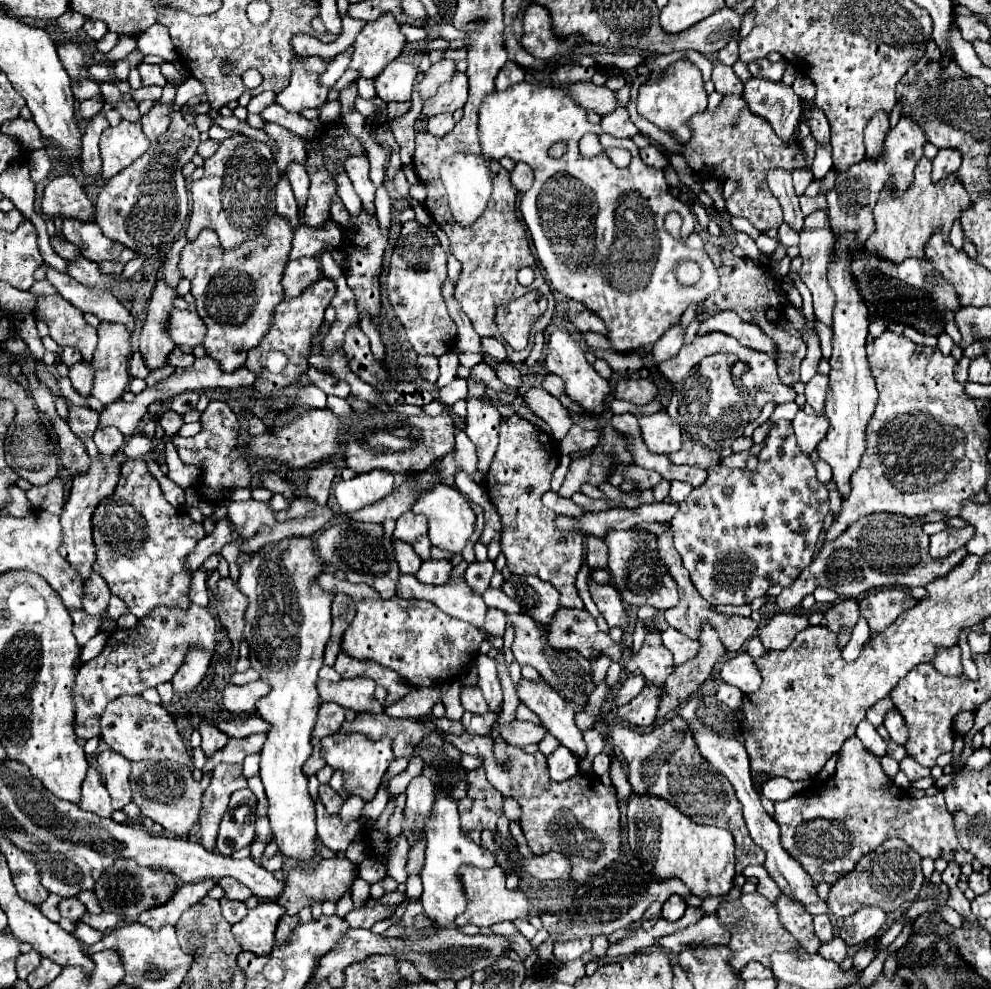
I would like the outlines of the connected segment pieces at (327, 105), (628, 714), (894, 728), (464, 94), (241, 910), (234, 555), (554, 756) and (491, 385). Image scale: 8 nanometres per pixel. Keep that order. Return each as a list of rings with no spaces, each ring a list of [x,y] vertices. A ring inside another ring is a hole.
[[[327,101],[323,104],[319,120],[323,124],[336,121],[340,116],[340,105],[338,101]]]
[[[644,688],[634,700],[630,700],[626,706],[620,706],[616,710],[618,718],[628,722],[628,726],[650,726],[654,724],[656,710],[658,710],[658,700],[662,696],[662,688]]]
[[[890,710],[886,714],[884,726],[896,744],[900,744],[900,746],[906,744],[906,722],[902,722],[902,714],[898,714],[898,710]]]
[[[458,72],[452,82],[448,84],[442,84],[436,92],[436,96],[428,98],[424,102],[424,108],[422,108],[422,116],[430,118],[434,114],[442,114],[442,112],[456,112],[458,108],[462,108],[466,104],[466,98],[468,98],[468,78],[466,74]]]
[[[222,898],[220,905],[223,917],[226,918],[226,921],[230,924],[240,922],[240,920],[246,916],[246,912],[248,912],[246,906],[244,906],[244,902],[234,902],[234,904],[228,906],[228,899]]]
[[[230,542],[222,548],[222,556],[230,564],[230,578],[238,580],[238,556],[240,556],[240,542]]]
[[[558,746],[558,750],[554,750],[548,756],[548,770],[550,770],[552,780],[564,782],[578,772],[578,762],[574,754],[570,754],[570,750],[566,750],[564,746]]]
[[[484,362],[472,368],[472,374],[470,374],[468,382],[482,382],[482,384],[486,384],[488,390],[492,390],[492,392],[510,392],[510,394],[518,394],[514,388],[508,388],[506,384],[502,384],[502,382],[498,380],[496,372],[494,372],[488,364],[484,364]]]

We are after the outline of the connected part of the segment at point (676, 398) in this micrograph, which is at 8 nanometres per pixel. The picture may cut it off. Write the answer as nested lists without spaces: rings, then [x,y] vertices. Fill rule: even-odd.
[[[730,354],[706,356],[672,396],[666,410],[676,418],[684,436],[684,446],[668,456],[672,464],[694,464],[708,470],[720,462],[720,452],[744,434],[750,422],[750,404],[732,378],[732,366],[736,362],[738,358]]]

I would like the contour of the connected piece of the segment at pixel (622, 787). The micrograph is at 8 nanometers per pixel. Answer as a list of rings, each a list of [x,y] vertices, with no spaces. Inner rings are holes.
[[[610,754],[610,760],[612,760],[612,766],[610,766],[610,778],[612,778],[612,784],[616,786],[616,792],[618,792],[618,800],[622,804],[628,804],[628,798],[632,794],[632,788],[628,784],[628,776],[626,772],[622,770],[622,764],[618,760],[616,754]]]

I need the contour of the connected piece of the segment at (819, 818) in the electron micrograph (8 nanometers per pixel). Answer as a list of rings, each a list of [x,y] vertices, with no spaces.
[[[858,738],[846,740],[840,754],[838,768],[828,780],[812,784],[808,790],[774,804],[782,846],[802,864],[814,884],[834,884],[842,874],[854,870],[862,856],[892,836],[906,840],[922,858],[930,856],[936,860],[944,856],[946,862],[954,860],[958,864],[974,860],[974,856],[958,844],[954,818],[940,792],[920,800],[906,796],[906,792],[882,772],[880,758],[866,750]]]

